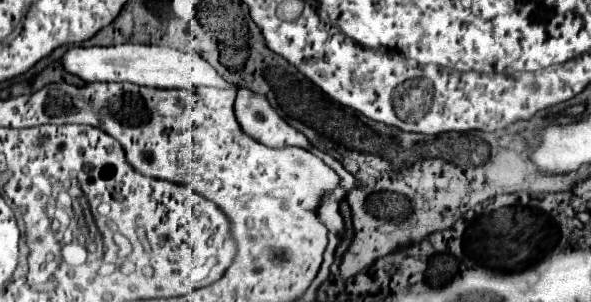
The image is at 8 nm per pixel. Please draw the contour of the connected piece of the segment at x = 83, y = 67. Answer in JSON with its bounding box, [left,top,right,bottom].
[63,44,231,88]

